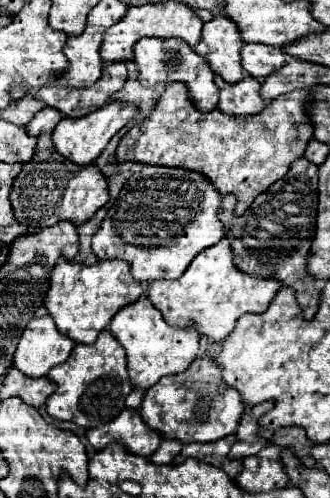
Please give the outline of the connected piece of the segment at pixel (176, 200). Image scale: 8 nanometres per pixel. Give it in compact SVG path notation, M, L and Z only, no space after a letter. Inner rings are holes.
M143 166L141 172L133 174L121 188L115 204L109 208L103 224L93 236L93 254L99 260L127 260L131 274L137 282L147 282L155 278L179 278L191 260L205 248L225 238L225 228L217 218L221 204L219 192L213 184L203 178L203 174L185 170L185 168L167 168L167 166Z

